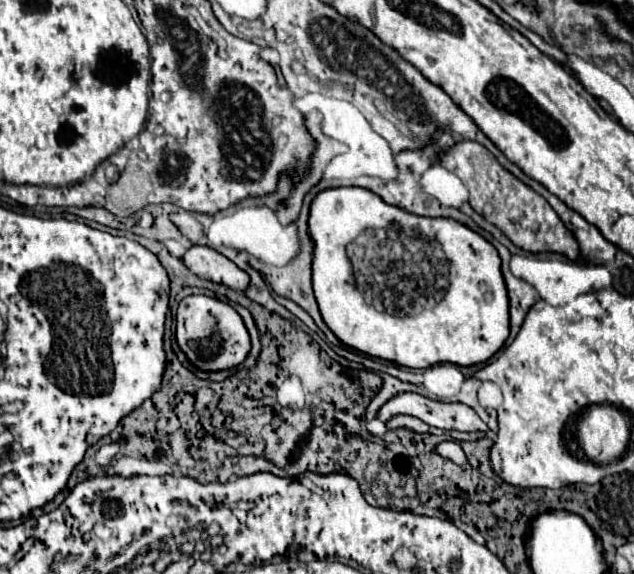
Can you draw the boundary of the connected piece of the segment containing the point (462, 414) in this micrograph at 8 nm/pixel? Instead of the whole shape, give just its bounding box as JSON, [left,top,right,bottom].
[377,392,483,432]

